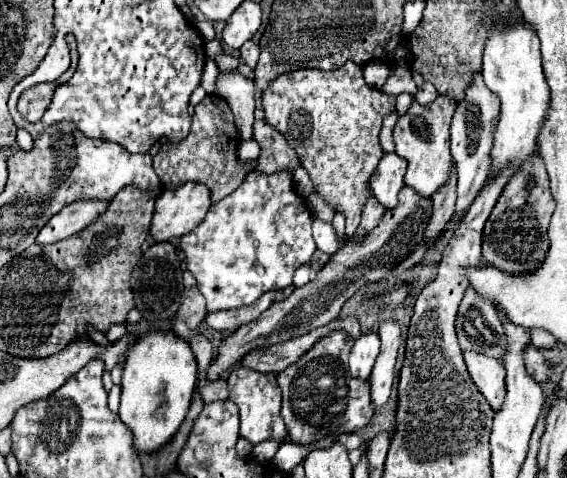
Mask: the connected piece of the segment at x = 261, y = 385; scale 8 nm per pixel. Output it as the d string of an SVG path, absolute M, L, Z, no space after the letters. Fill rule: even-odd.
M241 364L231 370L229 374L229 398L239 406L241 414L241 436L249 440L251 444L259 444L263 440L285 440L287 428L281 418L281 388L277 386L275 374L261 374L251 372L249 368L243 368Z

